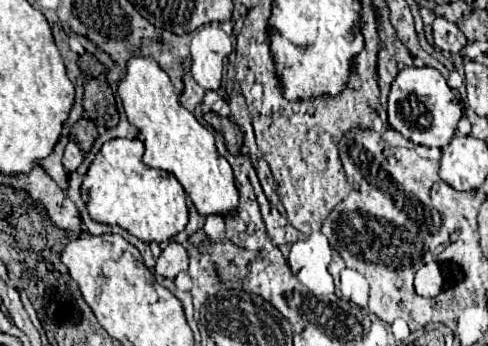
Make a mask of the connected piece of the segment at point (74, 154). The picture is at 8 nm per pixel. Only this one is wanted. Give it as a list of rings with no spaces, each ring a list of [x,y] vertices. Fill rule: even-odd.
[[[70,140],[70,142],[66,144],[64,156],[62,156],[62,164],[64,164],[64,168],[66,168],[68,172],[76,170],[76,168],[82,164],[82,152],[80,152],[80,148],[78,148],[76,142]]]

